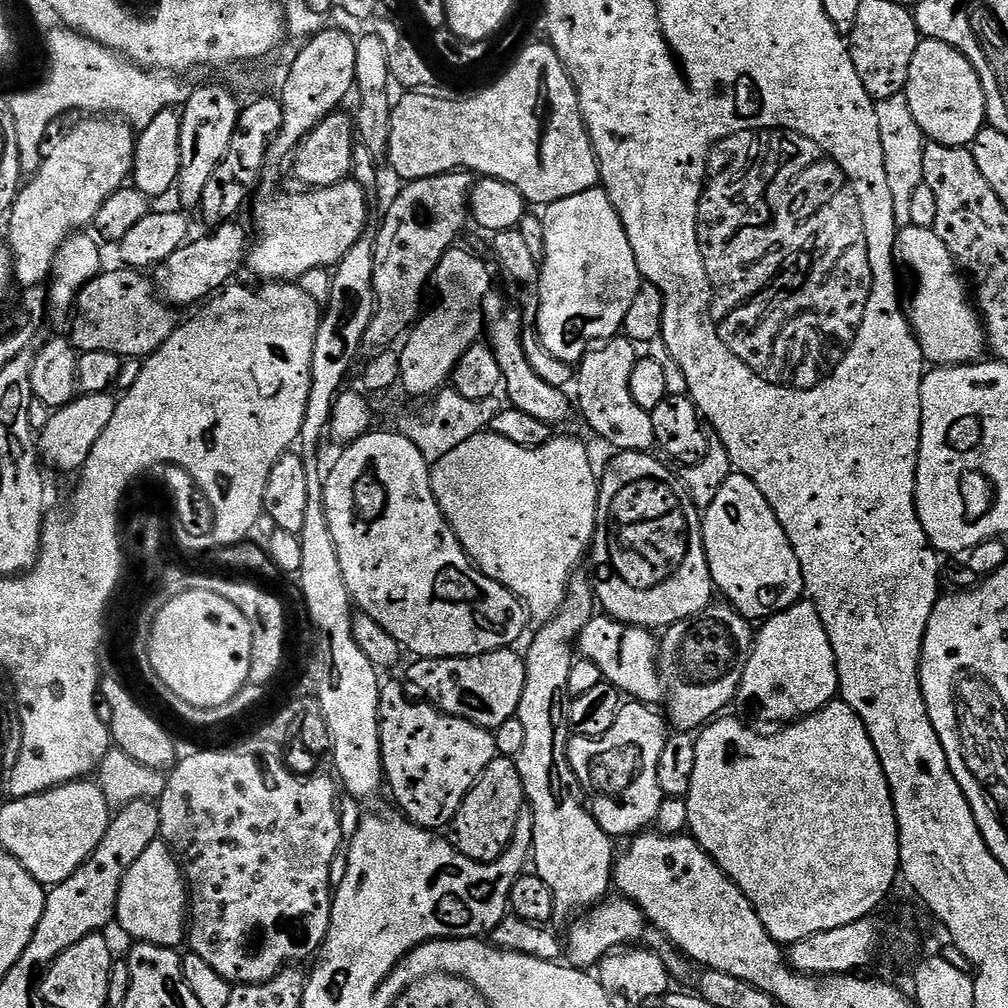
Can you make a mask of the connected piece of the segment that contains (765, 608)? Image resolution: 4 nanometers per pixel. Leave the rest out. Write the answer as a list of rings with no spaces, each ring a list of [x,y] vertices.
[[[733,471],[726,478],[718,498],[703,509],[704,549],[712,583],[727,603],[752,622],[785,612],[805,595],[804,575],[792,549],[786,530],[778,522],[770,502],[743,471]]]

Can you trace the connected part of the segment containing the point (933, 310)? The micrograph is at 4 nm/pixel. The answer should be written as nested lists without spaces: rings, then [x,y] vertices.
[[[901,228],[898,232],[898,256],[903,263],[905,260],[912,267],[912,272],[916,275],[912,312],[910,308],[910,327],[916,335],[916,341],[920,343],[925,361],[932,366],[957,366],[979,361],[986,352],[986,329],[970,299],[969,289],[968,292],[964,289],[965,277],[958,271],[950,250],[946,250],[946,242],[942,242],[942,238],[938,238],[936,231],[930,228]]]

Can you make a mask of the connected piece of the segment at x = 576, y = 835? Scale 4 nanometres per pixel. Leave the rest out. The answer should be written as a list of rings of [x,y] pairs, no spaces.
[[[577,567],[568,583],[568,593],[552,621],[546,625],[537,627],[536,637],[532,645],[526,651],[526,690],[522,690],[522,702],[518,718],[526,730],[526,742],[516,757],[518,774],[522,778],[524,798],[532,817],[532,851],[531,863],[536,863],[534,875],[542,878],[546,886],[550,886],[550,894],[554,894],[553,921],[561,926],[567,925],[573,918],[585,913],[589,908],[595,908],[609,895],[614,884],[614,852],[612,856],[613,837],[608,836],[598,826],[598,822],[592,817],[591,811],[582,801],[576,797],[578,785],[576,775],[568,761],[568,741],[570,729],[568,727],[568,709],[570,707],[569,694],[566,690],[566,682],[570,678],[570,666],[574,659],[574,649],[577,647],[582,630],[592,617],[597,615],[598,601],[593,577],[584,569]]]

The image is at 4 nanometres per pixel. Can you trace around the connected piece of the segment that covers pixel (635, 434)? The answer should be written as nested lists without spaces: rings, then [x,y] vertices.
[[[621,334],[603,341],[584,355],[574,376],[575,399],[584,420],[616,452],[653,451],[656,444],[652,414],[642,410],[630,394],[630,374],[638,359],[637,345]]]

